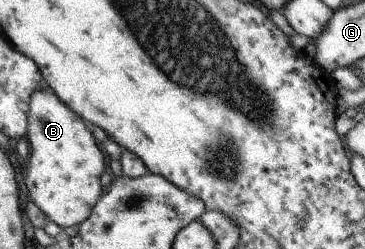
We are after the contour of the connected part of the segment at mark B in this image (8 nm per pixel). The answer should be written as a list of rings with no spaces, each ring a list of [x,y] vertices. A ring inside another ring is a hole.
[[[46,87],[33,90],[27,102],[25,140],[28,156],[24,164],[24,183],[30,201],[38,206],[47,220],[65,232],[68,226],[86,220],[99,199],[103,188],[98,178],[102,172],[107,172],[107,156],[96,145],[82,119]]]

